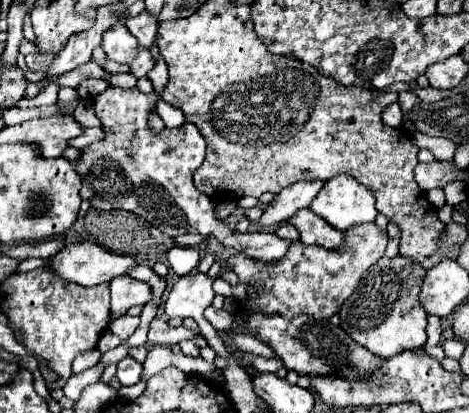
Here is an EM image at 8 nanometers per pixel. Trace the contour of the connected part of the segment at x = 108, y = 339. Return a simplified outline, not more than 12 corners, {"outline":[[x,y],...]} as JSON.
{"outline":[[105,330],[97,350],[103,354],[119,346],[121,338]]}

